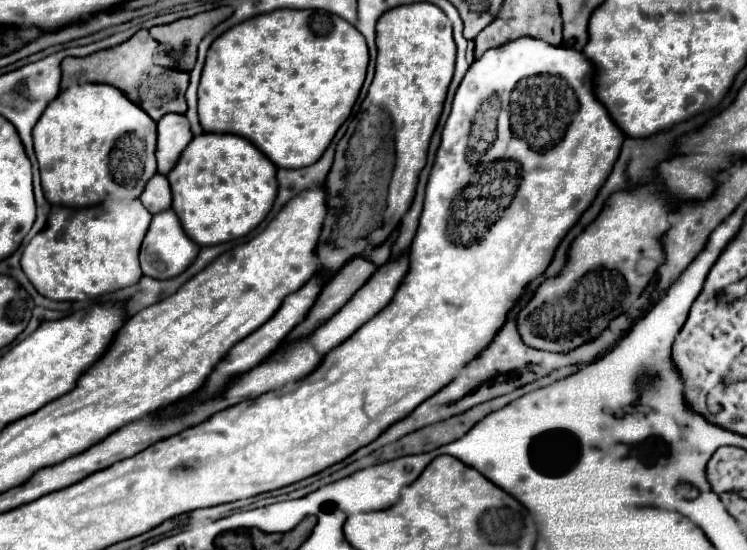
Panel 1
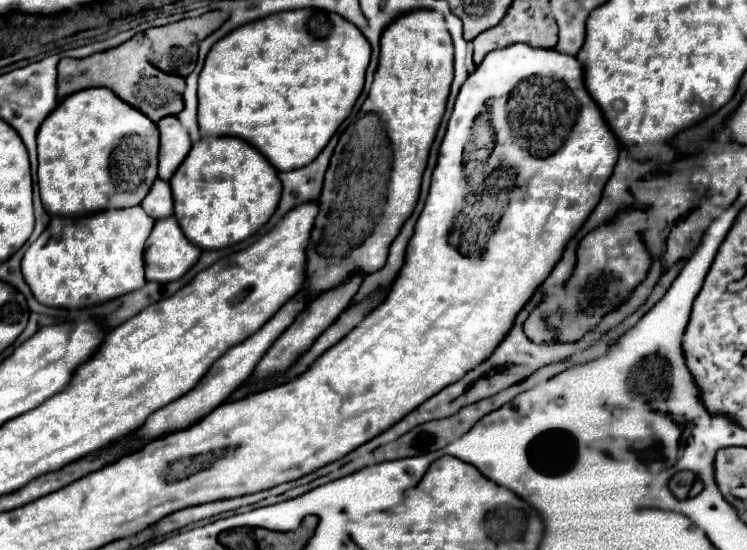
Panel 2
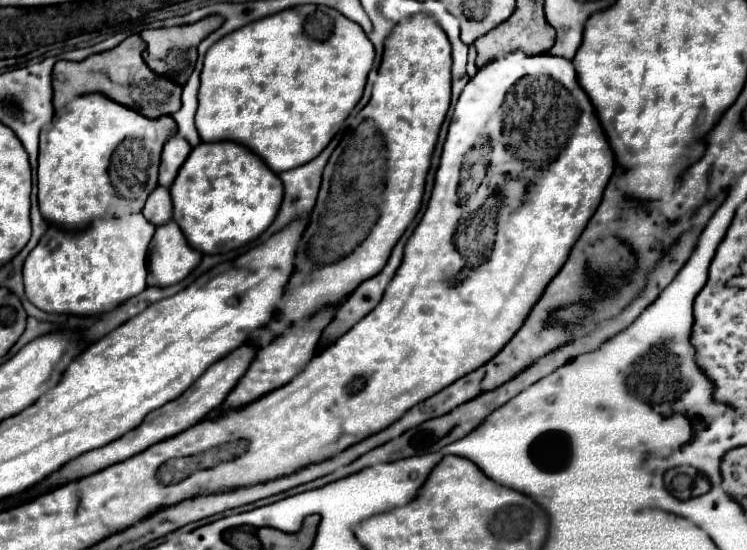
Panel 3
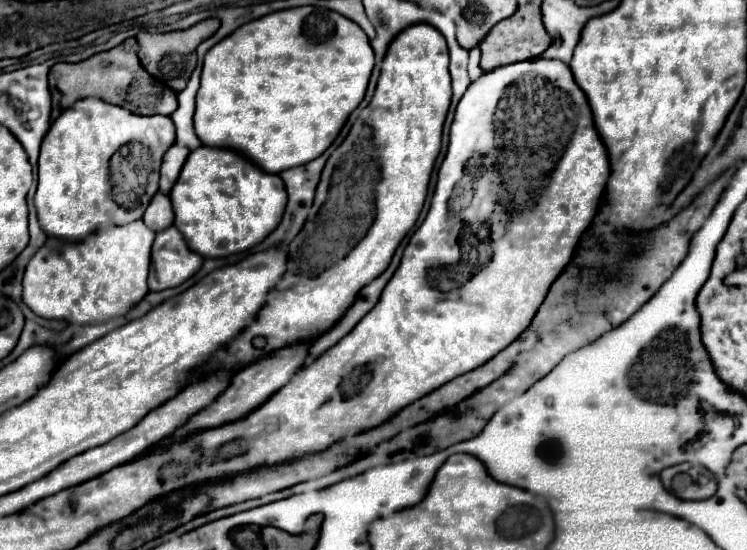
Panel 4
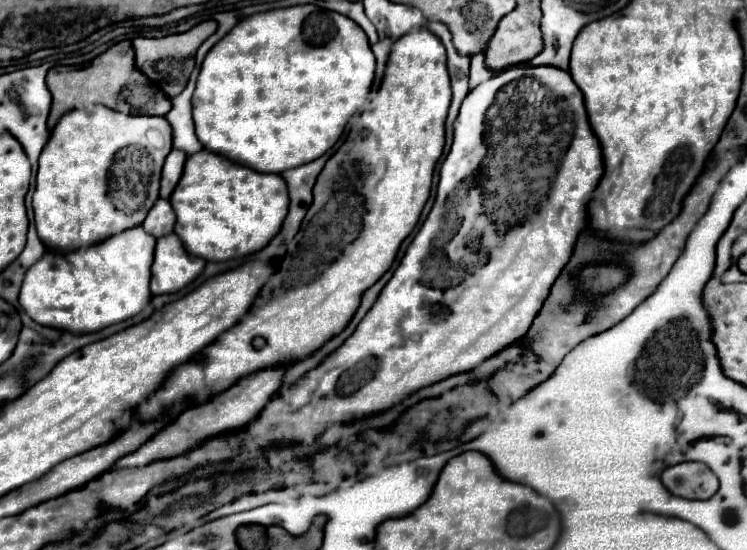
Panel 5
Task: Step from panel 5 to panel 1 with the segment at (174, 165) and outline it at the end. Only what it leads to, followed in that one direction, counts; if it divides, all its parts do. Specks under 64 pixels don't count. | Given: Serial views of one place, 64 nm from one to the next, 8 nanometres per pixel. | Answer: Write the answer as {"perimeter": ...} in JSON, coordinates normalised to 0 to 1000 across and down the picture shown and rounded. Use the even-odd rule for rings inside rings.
{"perimeter":[[[222,207],[220,215],[212,218],[209,291],[212,291],[212,309],[217,316],[225,316],[230,309],[230,302],[241,287],[241,276],[252,265],[254,255],[257,240],[246,207]]]}

